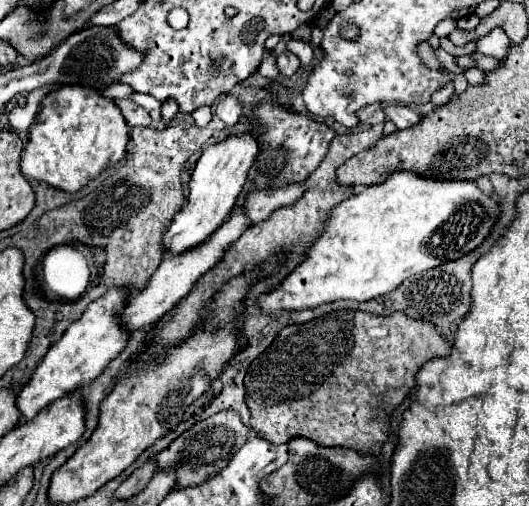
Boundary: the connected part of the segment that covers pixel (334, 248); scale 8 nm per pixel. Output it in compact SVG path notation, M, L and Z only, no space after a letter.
M411 172L391 174L385 182L363 188L361 192L339 202L325 222L323 232L313 240L303 260L293 272L271 292L261 294L255 302L263 314L279 314L285 310L317 308L337 300L365 302L395 290L405 278L421 274L449 260L457 260L477 248L489 234L493 222L499 216L497 200L485 196L475 182L445 182L423 178Z

